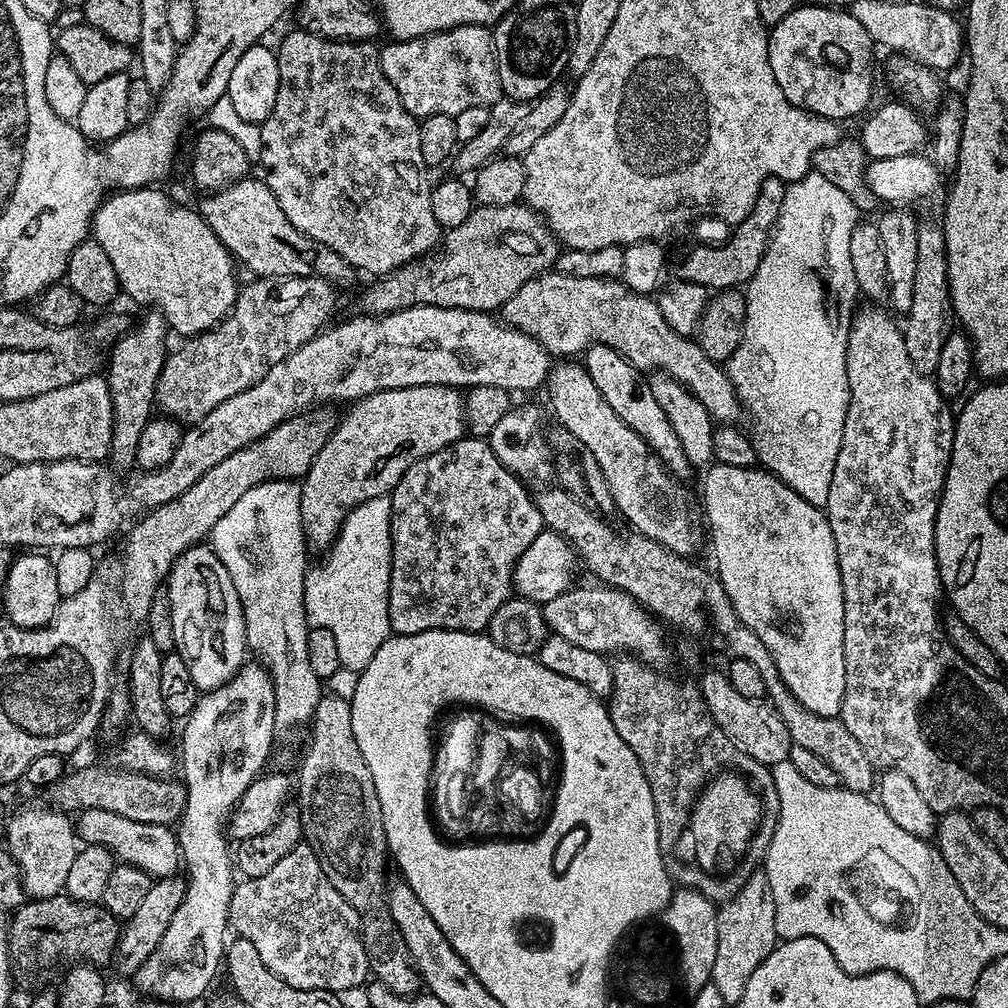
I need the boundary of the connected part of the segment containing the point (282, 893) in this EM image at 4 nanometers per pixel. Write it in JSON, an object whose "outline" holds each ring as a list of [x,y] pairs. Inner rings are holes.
{"outline":[[[307,842],[294,846],[290,854],[286,854],[286,858],[282,858],[266,874],[241,879],[232,889],[228,918],[235,935],[254,942],[262,962],[266,962],[266,966],[270,966],[270,970],[274,970],[282,982],[298,990],[345,994],[369,979],[370,969],[360,933],[360,916],[354,906],[350,906],[350,902],[346,902],[346,898],[334,890],[330,878],[326,878],[322,870],[315,847]]]}

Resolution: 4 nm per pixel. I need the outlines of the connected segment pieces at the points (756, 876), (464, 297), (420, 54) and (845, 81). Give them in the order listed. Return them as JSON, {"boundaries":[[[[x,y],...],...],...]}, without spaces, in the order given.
{"boundaries":[[[[756,870],[745,879],[744,885],[725,904],[719,905],[718,954],[715,957],[711,983],[718,986],[725,1005],[735,1006],[750,982],[750,974],[762,966],[764,959],[776,949],[778,937],[774,926],[774,894],[770,894],[770,882],[763,871]]],[[[517,202],[506,206],[476,206],[462,226],[454,226],[443,233],[442,243],[431,254],[421,256],[411,264],[403,264],[386,276],[373,279],[373,284],[360,296],[360,304],[364,307],[361,309],[370,316],[385,316],[388,312],[406,310],[419,304],[433,304],[439,308],[465,308],[471,312],[492,314],[503,309],[504,304],[518,294],[526,282],[530,282],[530,278],[549,271],[561,251],[561,245],[544,218],[527,204]]],[[[463,24],[457,28],[451,28],[445,32],[434,32],[431,36],[419,36],[416,40],[402,40],[399,42],[388,42],[385,48],[379,49],[380,65],[386,74],[386,78],[390,82],[390,86],[394,86],[394,90],[398,94],[398,98],[402,102],[402,106],[411,116],[423,118],[425,116],[433,116],[434,114],[446,114],[455,117],[462,114],[462,110],[470,110],[470,106],[482,106],[488,108],[501,99],[500,79],[498,78],[498,66],[496,65],[496,51],[494,50],[494,42],[492,41],[491,31],[482,24]]],[[[819,2],[801,3],[782,22],[771,25],[768,38],[770,70],[774,70],[778,86],[782,86],[782,94],[805,112],[837,122],[845,122],[869,107],[872,48],[874,41],[851,11],[824,8]]]]}

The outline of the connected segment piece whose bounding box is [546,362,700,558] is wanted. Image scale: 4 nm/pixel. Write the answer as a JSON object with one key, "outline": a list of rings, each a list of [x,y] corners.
{"outline":[[[556,362],[551,365],[546,389],[548,396],[552,399],[552,408],[556,411],[555,423],[561,428],[570,430],[590,454],[594,454],[598,466],[604,475],[604,484],[612,495],[614,503],[620,507],[620,512],[629,520],[635,531],[641,532],[646,538],[658,542],[668,552],[679,556],[695,557],[696,547],[700,544],[700,532],[696,529],[696,520],[692,517],[692,504],[688,501],[688,492],[683,488],[681,481],[673,476],[665,468],[664,463],[657,458],[656,453],[650,450],[650,446],[642,439],[633,428],[626,426],[618,414],[610,407],[610,402],[602,398],[598,386],[594,386],[594,378],[585,370],[580,362]]]}

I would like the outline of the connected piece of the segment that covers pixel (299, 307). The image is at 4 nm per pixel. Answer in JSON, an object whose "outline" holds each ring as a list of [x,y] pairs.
{"outline":[[[289,276],[287,278],[256,278],[239,289],[228,317],[210,332],[183,341],[180,349],[169,351],[164,357],[162,372],[156,382],[154,404],[163,415],[180,421],[181,425],[197,424],[214,406],[234,398],[242,390],[254,386],[278,362],[298,350],[329,323],[328,315],[336,304],[336,292],[329,281],[320,276]]]}

